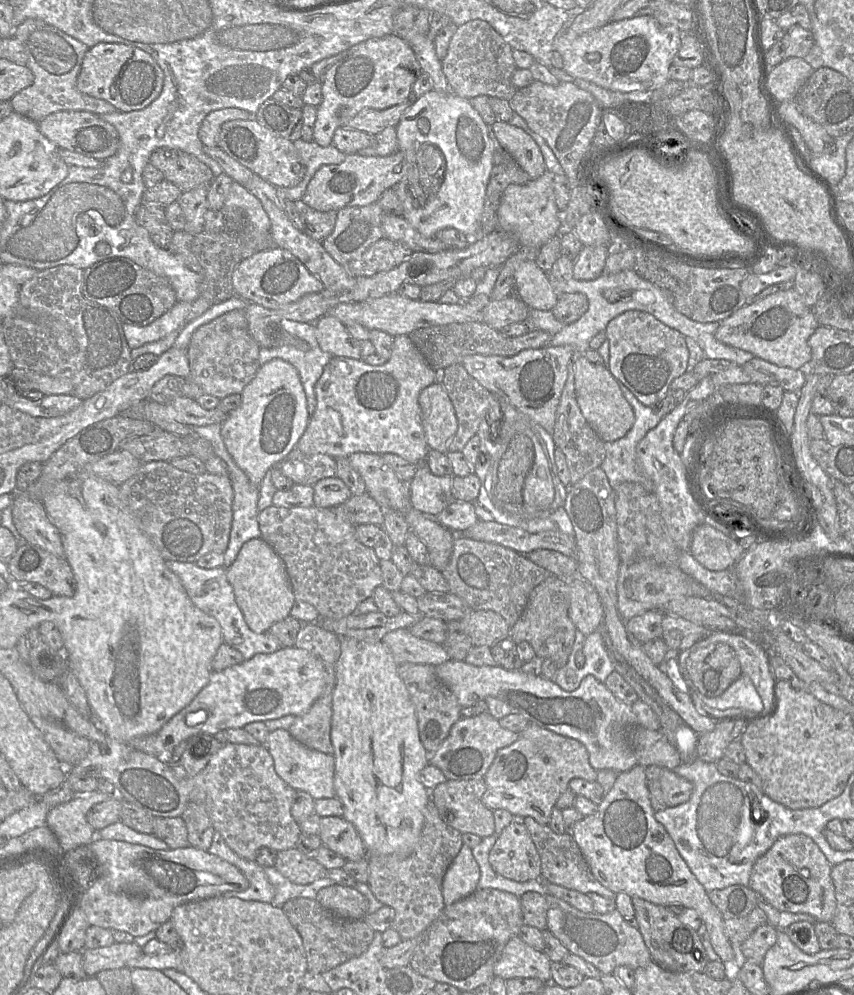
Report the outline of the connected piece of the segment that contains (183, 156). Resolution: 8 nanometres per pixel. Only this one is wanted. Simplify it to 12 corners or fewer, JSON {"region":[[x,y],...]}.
{"region":[[158,148],[149,163],[182,192],[210,184],[208,166],[178,149]]}

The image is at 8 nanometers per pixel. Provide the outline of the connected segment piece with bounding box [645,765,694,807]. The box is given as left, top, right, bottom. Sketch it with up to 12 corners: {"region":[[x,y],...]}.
{"region":[[646,767],[658,781],[666,807],[687,802],[693,784],[674,771]]}

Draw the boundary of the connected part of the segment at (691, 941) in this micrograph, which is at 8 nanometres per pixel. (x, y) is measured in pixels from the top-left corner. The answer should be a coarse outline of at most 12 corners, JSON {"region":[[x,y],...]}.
{"region":[[632,897],[652,960],[703,972],[696,930],[663,905]]}

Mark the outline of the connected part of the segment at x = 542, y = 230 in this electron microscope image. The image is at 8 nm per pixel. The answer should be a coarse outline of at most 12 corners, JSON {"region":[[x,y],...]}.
{"region":[[552,172],[510,184],[499,229],[541,248],[562,223]]}

